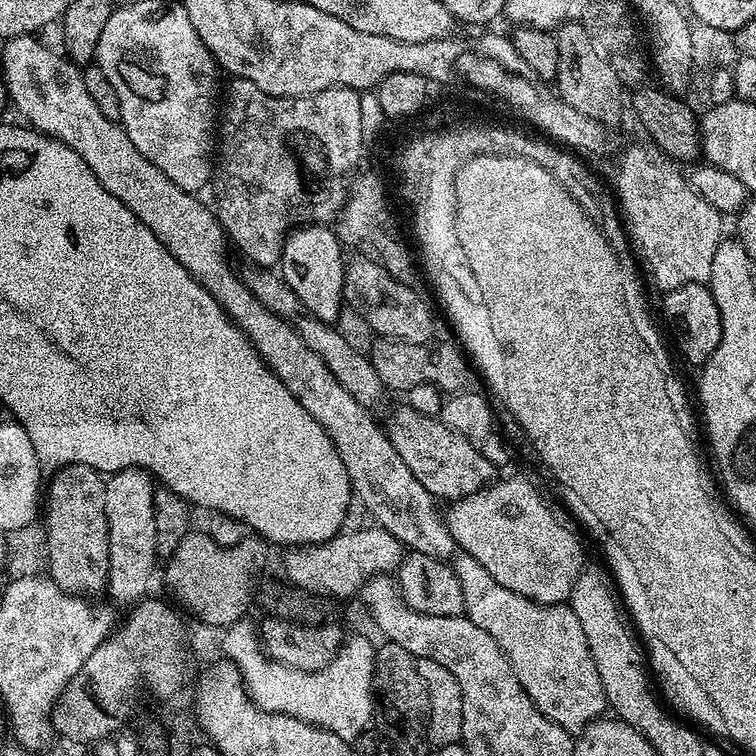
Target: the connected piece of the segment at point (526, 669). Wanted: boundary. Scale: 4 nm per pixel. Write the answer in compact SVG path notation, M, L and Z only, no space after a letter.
M457 555L454 567L458 582L462 582L464 615L474 622L474 626L486 630L486 634L494 638L502 654L511 662L518 682L522 682L522 690L530 702L534 702L536 709L550 722L573 734L579 733L592 721L601 719L608 708L608 699L598 674L598 666L594 666L586 634L582 634L582 622L578 622L578 614L574 614L567 603L539 604L522 594L514 594L514 590L506 590L506 586L502 586L502 582L494 582L494 578L490 578L490 570L486 570L486 566L482 566L482 562L472 556Z

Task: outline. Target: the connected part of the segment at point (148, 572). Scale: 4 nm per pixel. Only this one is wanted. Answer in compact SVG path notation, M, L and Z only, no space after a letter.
M123 468L107 477L104 489L108 519L107 591L112 592L114 599L131 605L147 593L144 591L158 561L154 538L154 477L143 468Z

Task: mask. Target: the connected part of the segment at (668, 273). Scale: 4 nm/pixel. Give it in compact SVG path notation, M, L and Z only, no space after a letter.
M651 143L636 144L624 152L620 160L620 169L616 172L614 195L622 213L622 223L635 255L642 261L647 279L652 279L660 287L661 293L674 290L687 284L707 284L712 275L710 266L714 266L714 250L718 250L722 239L724 224L722 213L706 198L697 194L688 183L685 173L679 172L677 165L669 160L659 148Z

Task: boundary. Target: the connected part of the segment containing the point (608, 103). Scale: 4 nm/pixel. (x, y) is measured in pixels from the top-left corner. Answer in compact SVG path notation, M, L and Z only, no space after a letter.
M569 22L555 29L558 42L558 70L554 81L555 91L565 104L574 106L578 114L586 114L599 124L613 126L620 120L624 108L626 112L626 88L621 84L618 74L614 74L614 66L606 62L606 58L590 42L590 34L586 34L583 23Z

